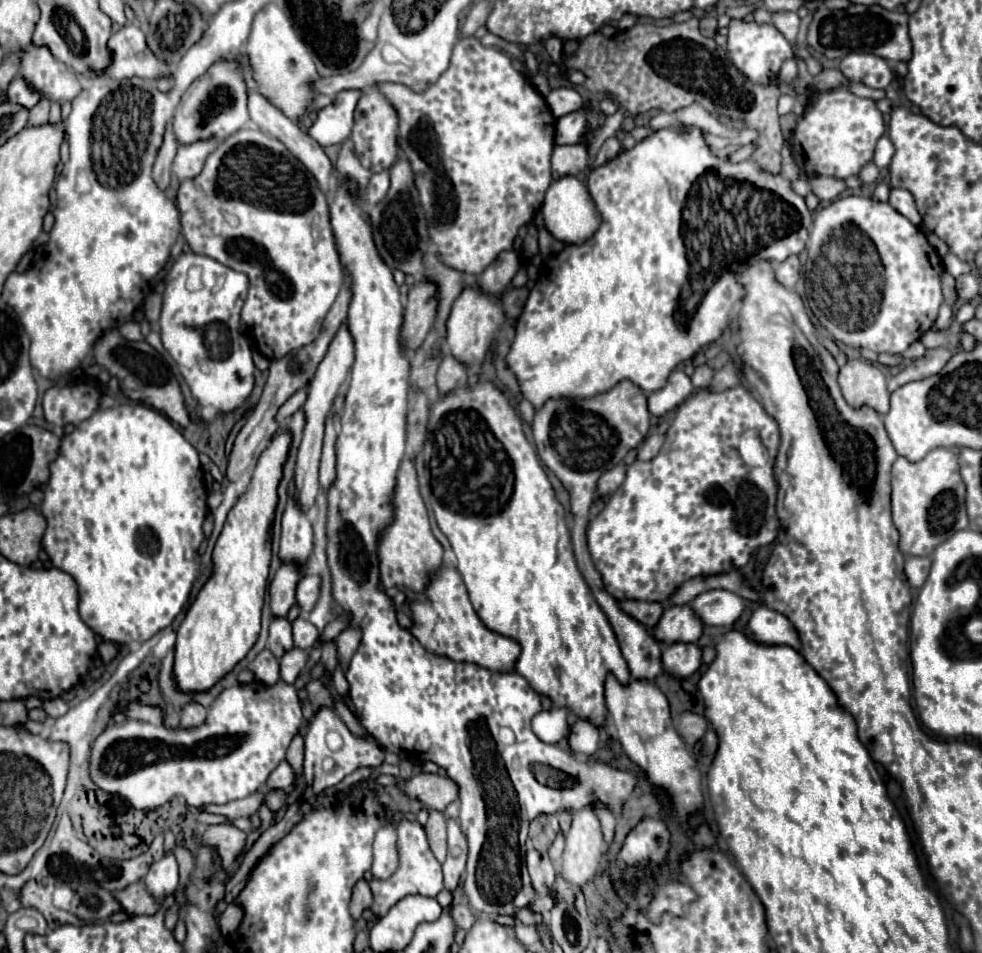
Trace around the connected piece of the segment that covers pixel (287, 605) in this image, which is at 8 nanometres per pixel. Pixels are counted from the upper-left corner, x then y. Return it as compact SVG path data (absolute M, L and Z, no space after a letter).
M281 565L275 579L269 587L269 607L273 617L285 617L295 603L295 587L299 579L303 577L303 571L295 565Z

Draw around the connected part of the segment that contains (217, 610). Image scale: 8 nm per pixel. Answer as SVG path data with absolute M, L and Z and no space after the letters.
M279 431L261 451L245 493L227 515L213 549L213 573L189 605L177 629L173 677L181 691L207 691L229 673L253 647L259 635L261 609L271 563L271 523L277 507L277 487L293 435Z

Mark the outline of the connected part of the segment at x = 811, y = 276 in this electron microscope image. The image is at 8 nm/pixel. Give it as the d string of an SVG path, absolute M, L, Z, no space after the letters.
M857 195L835 199L831 205L817 211L807 253L813 265L805 279L809 307L837 341L849 347L867 347L875 353L895 355L903 353L921 337L919 323L935 323L939 305L943 303L941 259L927 243L925 235L889 203Z

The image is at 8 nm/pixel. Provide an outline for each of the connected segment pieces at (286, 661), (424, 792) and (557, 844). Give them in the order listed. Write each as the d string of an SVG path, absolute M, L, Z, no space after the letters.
M291 649L287 651L283 657L281 657L281 679L287 681L289 685L295 683L295 679L299 677L301 669L305 667L307 663L307 651L301 651L301 649Z
M419 773L409 777L401 785L401 789L411 799L417 799L429 809L437 809L437 811L443 811L453 799L457 799L457 785L445 775Z
M559 833L559 835L555 837L551 849L549 849L549 857L551 857L553 863L557 863L557 861L561 859L561 855L563 855L563 841L565 841L565 837L563 837L563 833Z

